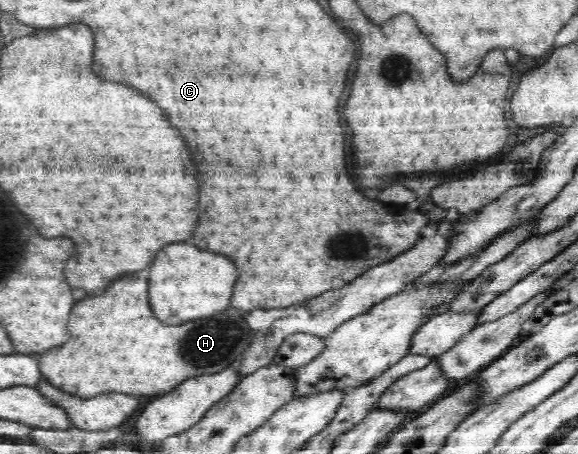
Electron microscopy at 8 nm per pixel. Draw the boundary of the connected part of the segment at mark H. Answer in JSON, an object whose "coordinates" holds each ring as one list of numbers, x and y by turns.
{"coordinates":[[121,277,101,297,79,301,69,315,71,339,39,355,43,379,69,391,91,398,103,393,152,394,165,396,187,378,217,374,247,352,255,331,251,331,237,309,215,313,207,319,185,325,159,323,149,307,145,279]]}

